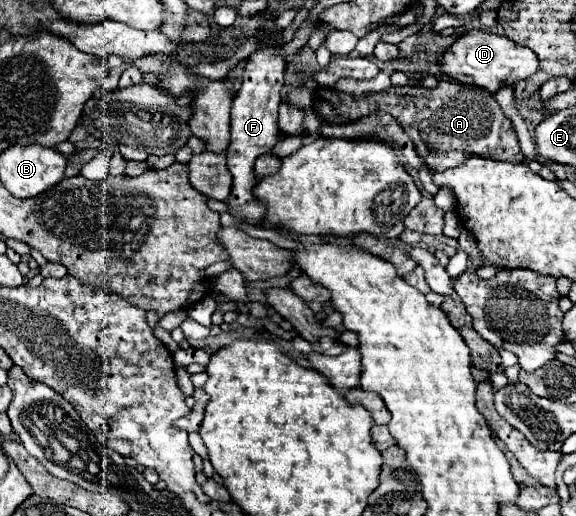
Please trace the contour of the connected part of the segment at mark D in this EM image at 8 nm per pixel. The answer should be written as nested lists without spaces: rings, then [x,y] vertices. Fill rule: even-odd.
[[[475,28],[459,36],[455,44],[445,50],[445,54],[439,58],[439,70],[459,84],[475,84],[489,92],[497,92],[505,82],[513,84],[525,76],[531,76],[537,70],[537,56],[531,48],[519,46],[507,36]]]

